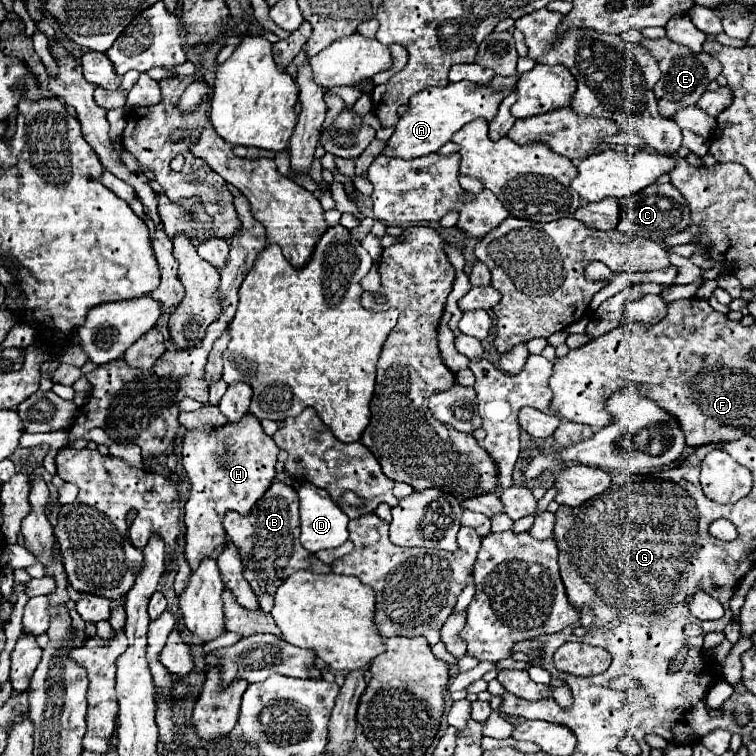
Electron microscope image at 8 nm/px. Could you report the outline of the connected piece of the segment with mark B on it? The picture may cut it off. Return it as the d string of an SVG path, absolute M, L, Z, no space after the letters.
M274 481L262 495L262 501L258 501L250 511L250 515L228 511L222 525L228 537L240 549L240 557L244 561L244 577L254 593L274 593L278 585L298 569L310 569L314 573L332 571L332 567L322 563L314 553L306 553L306 549L302 549L298 541L298 495L294 487L286 483Z

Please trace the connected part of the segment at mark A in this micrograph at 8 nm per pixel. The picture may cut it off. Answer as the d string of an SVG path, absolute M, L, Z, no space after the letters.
M470 81L448 83L446 87L424 89L424 91L416 93L410 99L410 109L396 123L394 133L388 139L382 155L402 157L402 159L414 159L414 157L422 157L422 155L436 153L466 123L470 123L470 121L474 121L478 117L484 117L486 121L492 121L494 115L498 113L500 101L508 93L510 91L494 93L494 91L490 91L488 85L474 85Z

